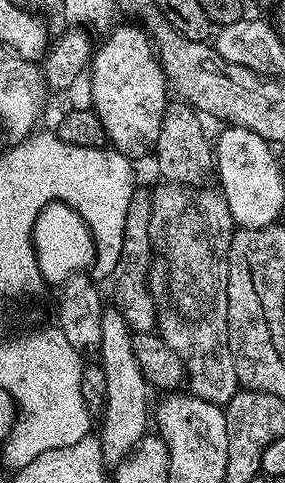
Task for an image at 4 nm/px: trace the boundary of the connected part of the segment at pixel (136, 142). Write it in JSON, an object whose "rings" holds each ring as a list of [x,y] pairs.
{"rings":[[[120,27],[108,35],[104,44],[91,56],[92,110],[108,134],[108,143],[121,155],[135,157],[155,148],[164,120],[166,80],[156,58],[155,46],[147,31],[136,27]]]}

